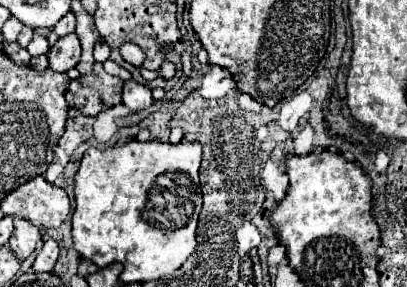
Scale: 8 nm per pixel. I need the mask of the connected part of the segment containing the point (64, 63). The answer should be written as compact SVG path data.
M68 34L60 38L48 52L50 68L56 72L68 72L70 68L76 68L80 60L80 40L76 34Z

